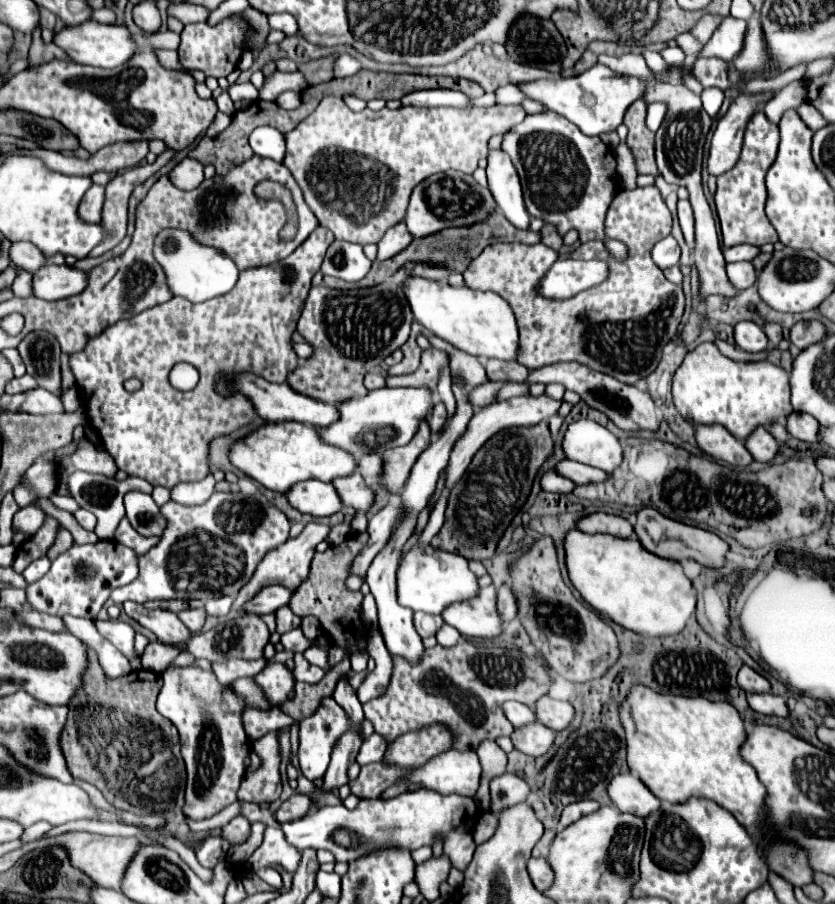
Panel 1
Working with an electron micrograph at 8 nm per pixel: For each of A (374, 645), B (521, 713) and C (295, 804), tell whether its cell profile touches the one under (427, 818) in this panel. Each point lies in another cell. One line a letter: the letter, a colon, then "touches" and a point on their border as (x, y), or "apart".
A: apart
B: apart
C: touches (296, 817)

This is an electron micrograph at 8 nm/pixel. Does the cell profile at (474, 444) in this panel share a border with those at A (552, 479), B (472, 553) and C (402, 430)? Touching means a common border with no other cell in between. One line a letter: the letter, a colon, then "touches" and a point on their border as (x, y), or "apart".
A: apart
B: touches (490, 439)
C: apart

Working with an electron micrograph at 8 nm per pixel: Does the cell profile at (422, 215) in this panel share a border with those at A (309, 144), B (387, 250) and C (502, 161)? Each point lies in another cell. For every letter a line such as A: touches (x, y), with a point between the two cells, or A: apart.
A: touches (428, 177)
B: touches (406, 229)
C: touches (492, 196)

